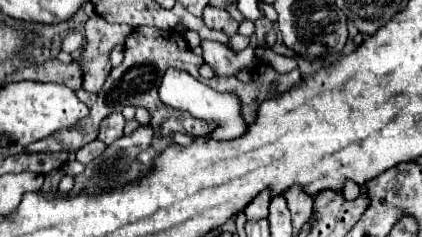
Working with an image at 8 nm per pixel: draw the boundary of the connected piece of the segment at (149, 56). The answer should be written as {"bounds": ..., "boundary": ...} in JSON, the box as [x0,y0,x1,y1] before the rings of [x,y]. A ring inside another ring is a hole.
{"bounds":[28,27,214,167],"boundary":[[[138,27],[138,29],[134,29],[132,35],[126,39],[126,45],[124,45],[124,61],[118,67],[112,69],[102,91],[96,93],[96,95],[90,95],[84,89],[74,91],[78,95],[78,99],[90,109],[88,119],[82,119],[80,123],[76,123],[76,127],[58,131],[56,135],[48,135],[48,139],[40,139],[40,141],[32,143],[32,147],[28,147],[28,151],[36,151],[36,153],[56,153],[56,151],[76,153],[82,145],[86,145],[86,143],[90,143],[98,137],[98,125],[104,117],[108,117],[110,113],[120,113],[122,107],[126,107],[126,105],[134,105],[134,107],[148,109],[150,127],[154,129],[154,135],[162,135],[162,139],[152,139],[150,147],[138,155],[138,161],[144,167],[150,167],[152,159],[162,149],[166,149],[170,145],[170,141],[166,141],[168,133],[180,131],[184,135],[206,135],[214,127],[212,121],[202,121],[202,119],[196,119],[188,112],[176,111],[176,109],[164,105],[158,97],[158,87],[160,87],[160,81],[162,81],[166,69],[170,69],[170,67],[182,69],[182,71],[190,73],[192,77],[198,77],[200,81],[204,81],[198,75],[198,69],[200,69],[202,63],[204,63],[204,59],[190,51],[184,35],[178,29],[158,29],[158,27]],[[74,135],[80,135],[80,141],[74,139]]]}

